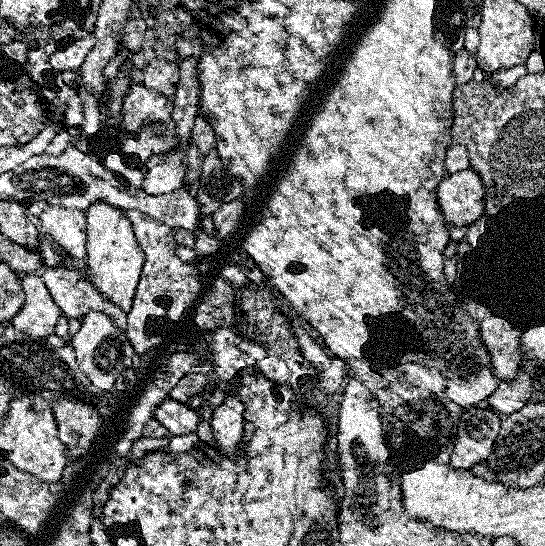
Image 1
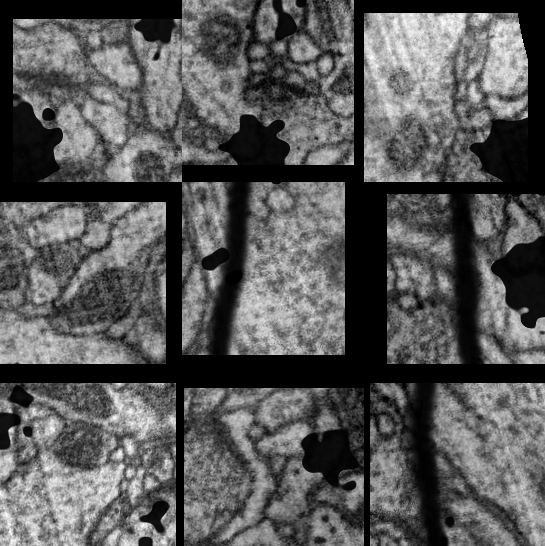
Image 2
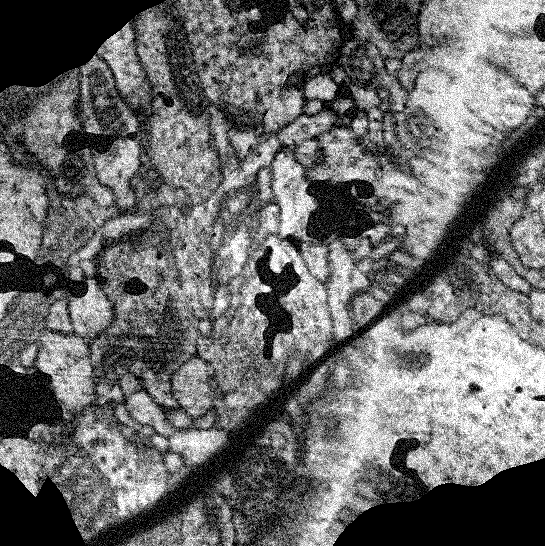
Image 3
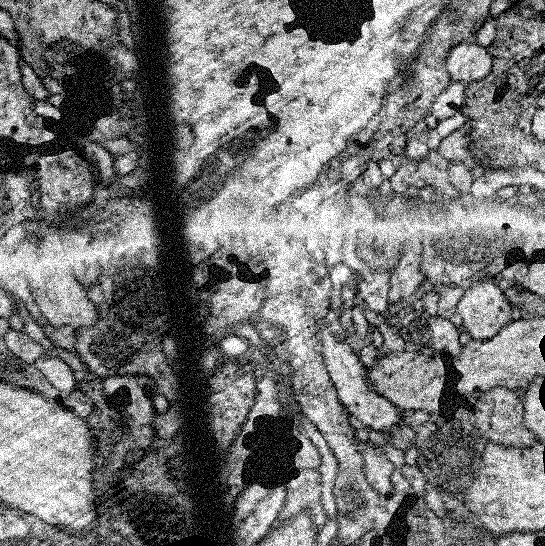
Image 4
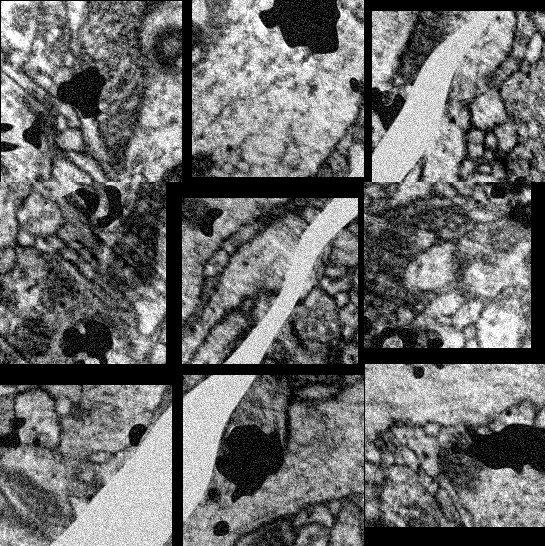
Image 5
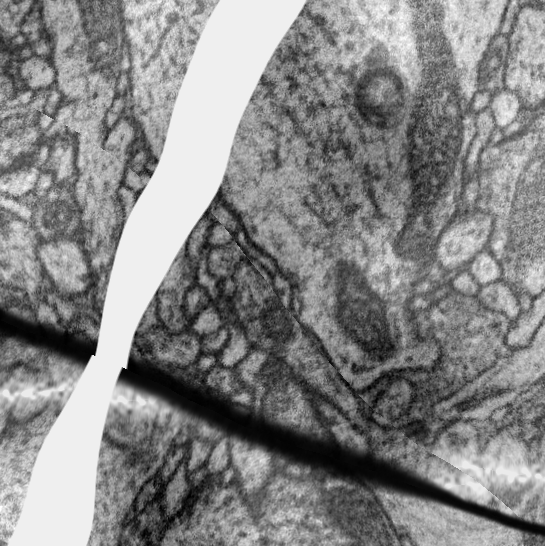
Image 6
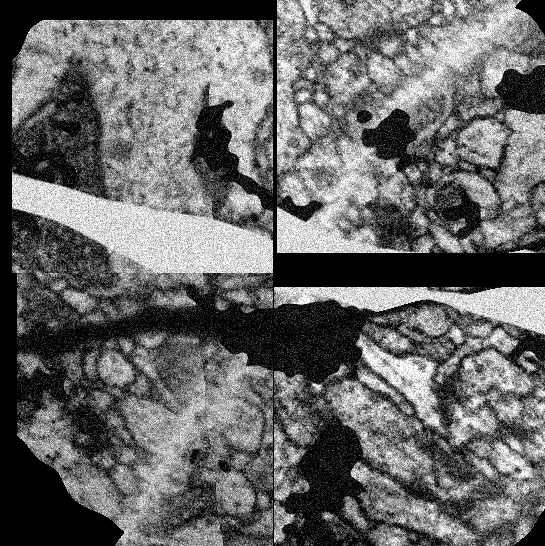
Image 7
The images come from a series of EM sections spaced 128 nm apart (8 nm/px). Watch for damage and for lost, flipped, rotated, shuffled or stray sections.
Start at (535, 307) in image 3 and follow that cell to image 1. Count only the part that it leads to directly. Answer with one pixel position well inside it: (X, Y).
(68, 59)

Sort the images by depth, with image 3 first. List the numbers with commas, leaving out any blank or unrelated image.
3, 7, 4, 5, 6, 2, 1

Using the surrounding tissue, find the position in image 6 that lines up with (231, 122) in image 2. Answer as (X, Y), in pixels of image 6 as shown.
(425, 344)

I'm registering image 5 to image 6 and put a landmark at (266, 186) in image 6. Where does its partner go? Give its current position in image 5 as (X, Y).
(259, 156)

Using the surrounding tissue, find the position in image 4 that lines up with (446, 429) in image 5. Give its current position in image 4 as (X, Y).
(426, 422)

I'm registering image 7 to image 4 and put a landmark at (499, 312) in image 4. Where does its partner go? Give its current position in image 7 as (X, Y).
(489, 132)

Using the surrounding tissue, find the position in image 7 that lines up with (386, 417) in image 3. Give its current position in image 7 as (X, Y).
(152, 88)

